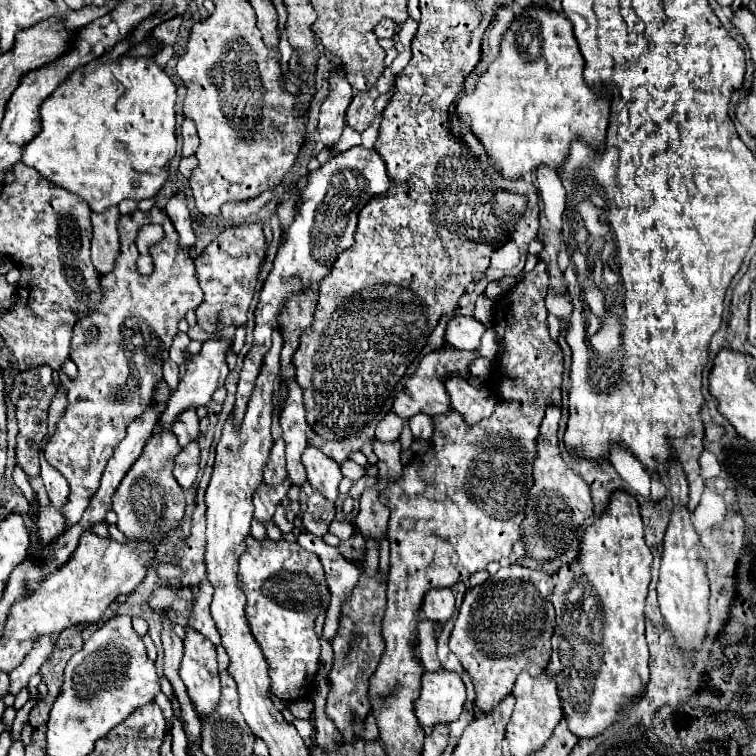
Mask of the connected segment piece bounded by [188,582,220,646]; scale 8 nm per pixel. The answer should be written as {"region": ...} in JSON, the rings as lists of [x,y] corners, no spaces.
{"region":[[[200,582],[198,584],[198,596],[196,596],[196,604],[188,616],[188,624],[202,632],[204,636],[208,636],[208,640],[214,644],[214,646],[220,646],[220,632],[216,628],[216,622],[210,614],[210,602],[212,602],[212,584],[208,582]]]}

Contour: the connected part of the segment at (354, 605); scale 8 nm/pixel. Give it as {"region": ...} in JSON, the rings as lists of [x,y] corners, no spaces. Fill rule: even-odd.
{"region":[[[364,572],[352,592],[350,602],[342,604],[342,618],[340,618],[340,630],[338,636],[331,642],[334,648],[334,666],[330,670],[330,680],[332,680],[332,688],[328,694],[328,702],[326,702],[326,712],[328,716],[334,720],[336,728],[344,734],[346,742],[354,742],[354,728],[352,728],[352,712],[358,714],[358,718],[366,718],[366,714],[370,712],[370,698],[368,698],[368,678],[376,672],[380,656],[384,652],[384,640],[380,634],[380,624],[382,624],[382,616],[384,616],[384,604],[386,604],[386,586],[380,584],[380,576],[376,574],[374,578],[368,578]]]}

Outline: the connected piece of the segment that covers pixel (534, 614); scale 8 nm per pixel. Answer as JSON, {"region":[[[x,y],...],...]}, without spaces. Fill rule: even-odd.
{"region":[[[512,564],[508,568],[500,568],[494,576],[490,576],[484,584],[474,586],[466,592],[462,606],[458,610],[458,618],[450,636],[450,650],[458,656],[464,670],[468,672],[474,690],[476,690],[476,708],[488,714],[498,702],[512,694],[516,676],[520,672],[528,672],[532,678],[540,676],[552,656],[550,638],[554,634],[554,606],[550,596],[554,592],[554,580],[548,574]]]}

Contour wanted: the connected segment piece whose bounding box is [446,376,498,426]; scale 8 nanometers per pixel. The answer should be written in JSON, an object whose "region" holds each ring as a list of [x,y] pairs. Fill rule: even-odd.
{"region":[[[460,376],[448,380],[446,388],[452,400],[452,408],[464,416],[468,426],[476,426],[494,414],[498,398],[488,388],[474,388],[468,384],[468,380],[460,380]]]}

